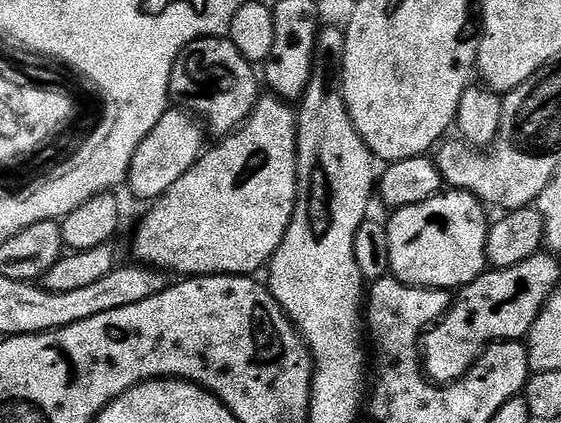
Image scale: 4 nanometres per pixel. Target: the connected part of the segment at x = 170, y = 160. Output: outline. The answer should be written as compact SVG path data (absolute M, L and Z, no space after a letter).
M179 109L167 111L162 121L158 121L158 125L150 129L146 141L138 145L128 170L126 187L140 199L159 199L166 193L166 189L170 189L170 185L174 185L174 181L178 181L178 177L182 177L182 173L189 171L199 161L206 147L203 134L205 135L205 132L201 124L189 112Z

